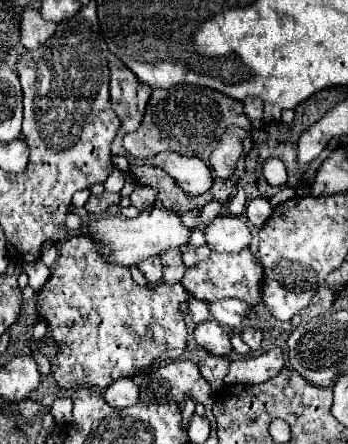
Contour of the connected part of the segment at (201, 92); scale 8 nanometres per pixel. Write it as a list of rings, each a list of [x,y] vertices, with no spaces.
[[[177,85],[171,89],[155,89],[151,93],[141,127],[135,133],[125,135],[123,141],[127,141],[127,153],[135,159],[147,159],[161,151],[173,151],[185,157],[199,157],[209,163],[209,155],[219,143],[219,137],[231,125],[251,131],[251,121],[247,121],[247,115],[243,113],[241,101],[229,99],[223,93],[205,87]]]

